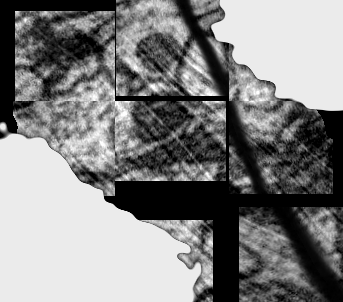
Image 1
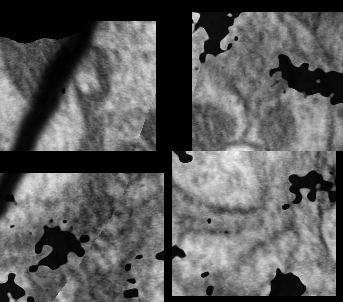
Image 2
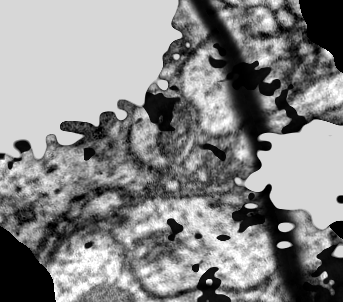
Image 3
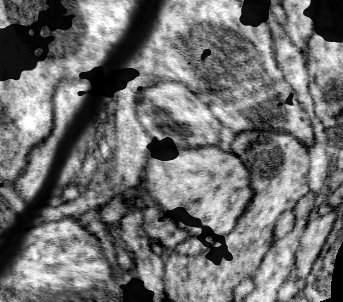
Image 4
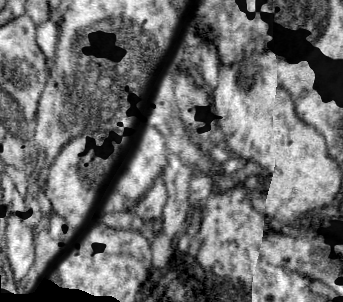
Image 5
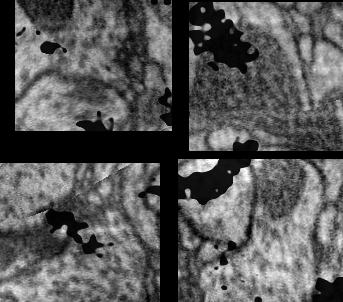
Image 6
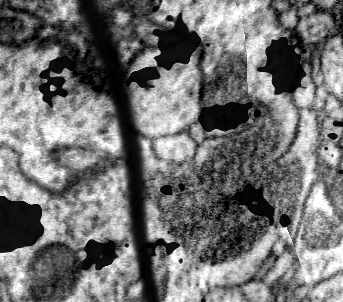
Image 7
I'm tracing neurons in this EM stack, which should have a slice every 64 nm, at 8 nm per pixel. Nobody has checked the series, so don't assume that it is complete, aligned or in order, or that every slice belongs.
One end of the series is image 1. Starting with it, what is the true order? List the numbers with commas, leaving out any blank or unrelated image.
1, 2, 3, 4, 5, 6, 7

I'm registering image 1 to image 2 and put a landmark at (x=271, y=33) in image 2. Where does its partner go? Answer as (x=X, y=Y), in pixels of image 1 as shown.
(x=85, y=97)

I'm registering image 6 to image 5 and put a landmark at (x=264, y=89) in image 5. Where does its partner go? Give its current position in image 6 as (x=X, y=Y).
(x=65, y=108)

